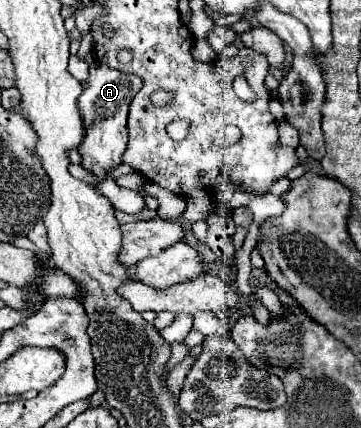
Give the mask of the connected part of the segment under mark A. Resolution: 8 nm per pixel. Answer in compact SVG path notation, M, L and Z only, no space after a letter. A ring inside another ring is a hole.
M92 63L90 75L82 83L84 91L78 99L80 113L86 125L86 137L80 143L78 151L82 155L82 167L92 171L98 179L104 179L106 173L120 163L120 155L126 149L128 143L128 105L134 99L134 95L142 87L142 79L132 73L120 73L116 69L110 69L106 63Z

